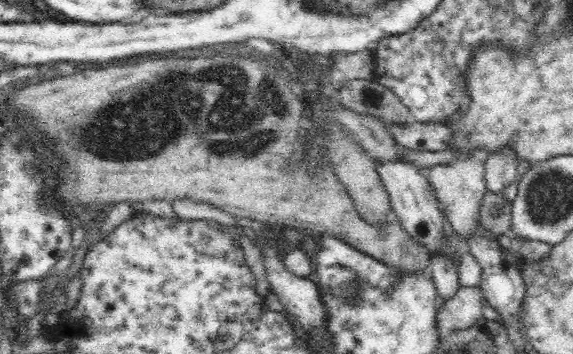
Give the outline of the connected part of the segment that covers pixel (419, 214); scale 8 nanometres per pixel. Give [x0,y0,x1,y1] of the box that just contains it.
[376,158,445,251]

